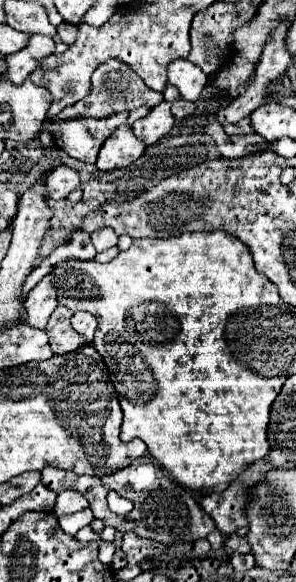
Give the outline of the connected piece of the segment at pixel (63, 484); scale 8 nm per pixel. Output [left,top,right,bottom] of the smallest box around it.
[41,466,75,492]

